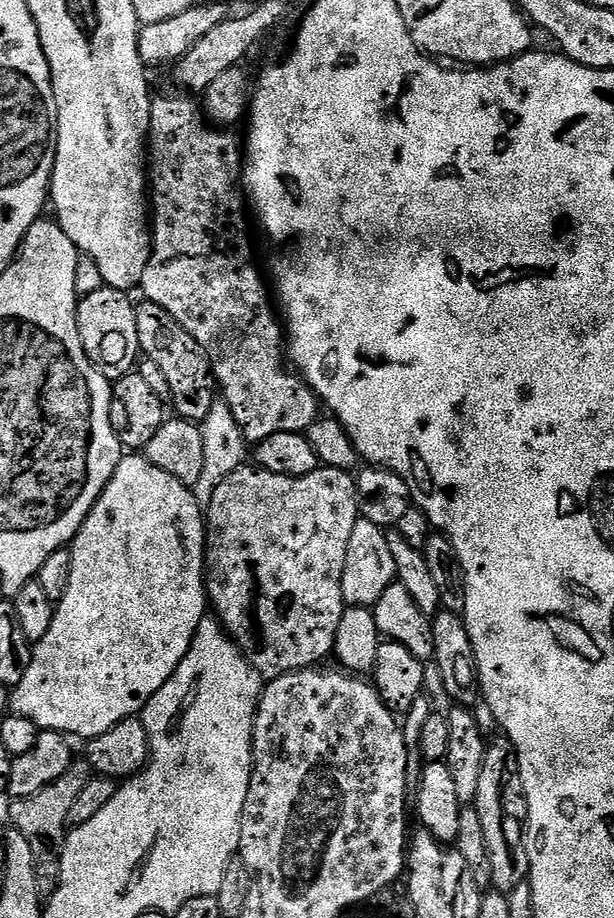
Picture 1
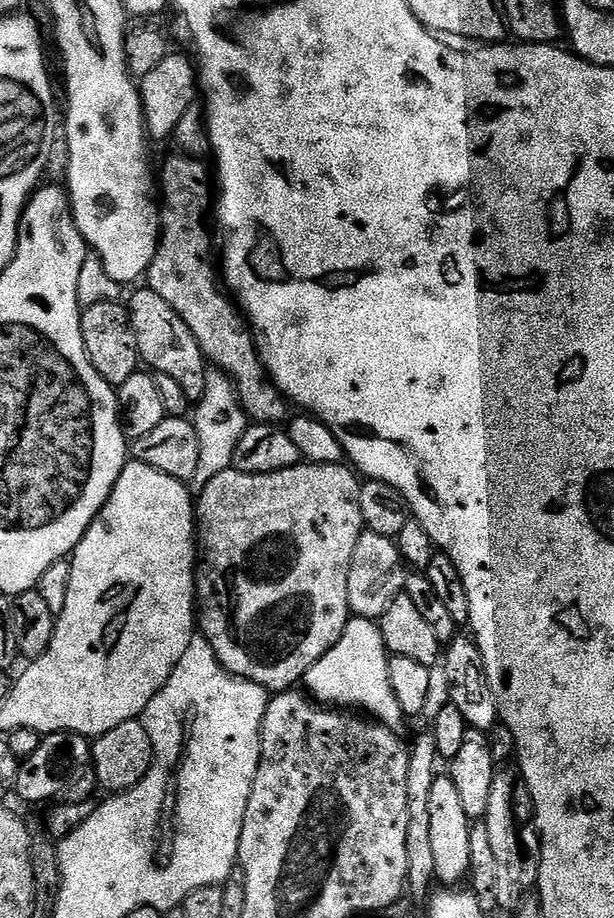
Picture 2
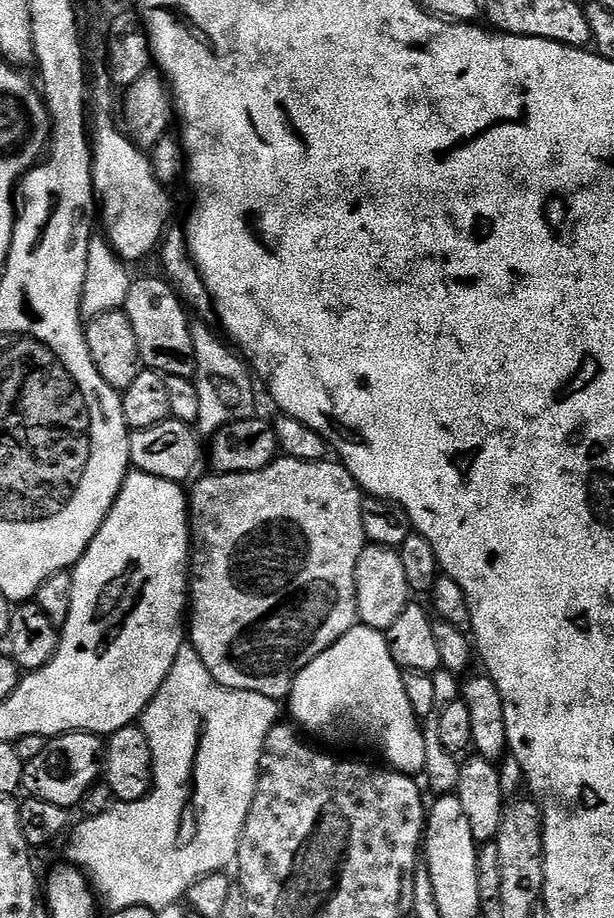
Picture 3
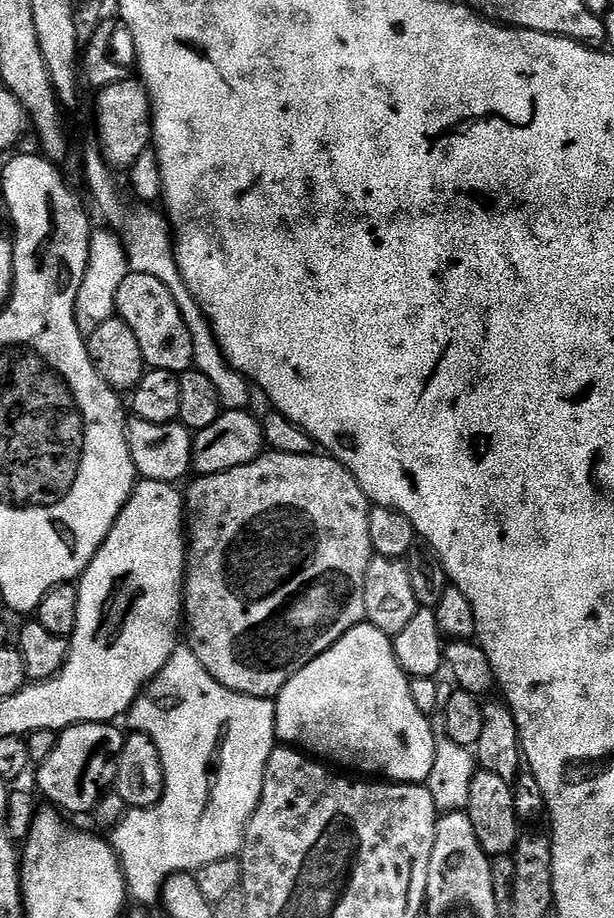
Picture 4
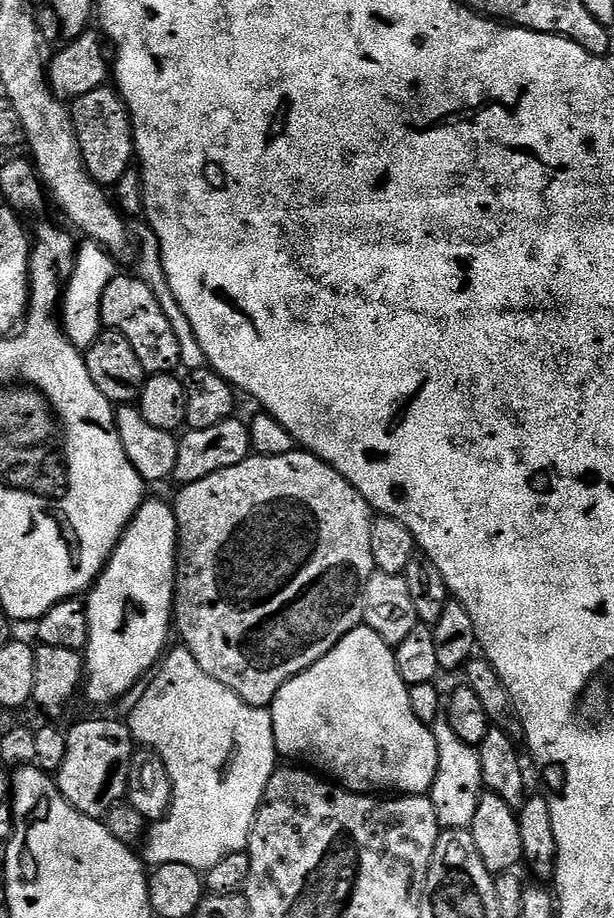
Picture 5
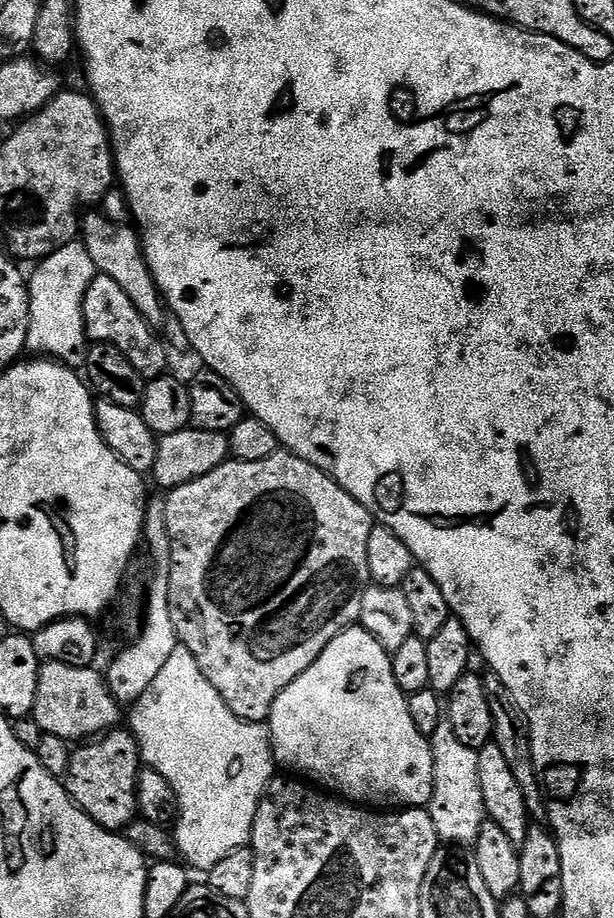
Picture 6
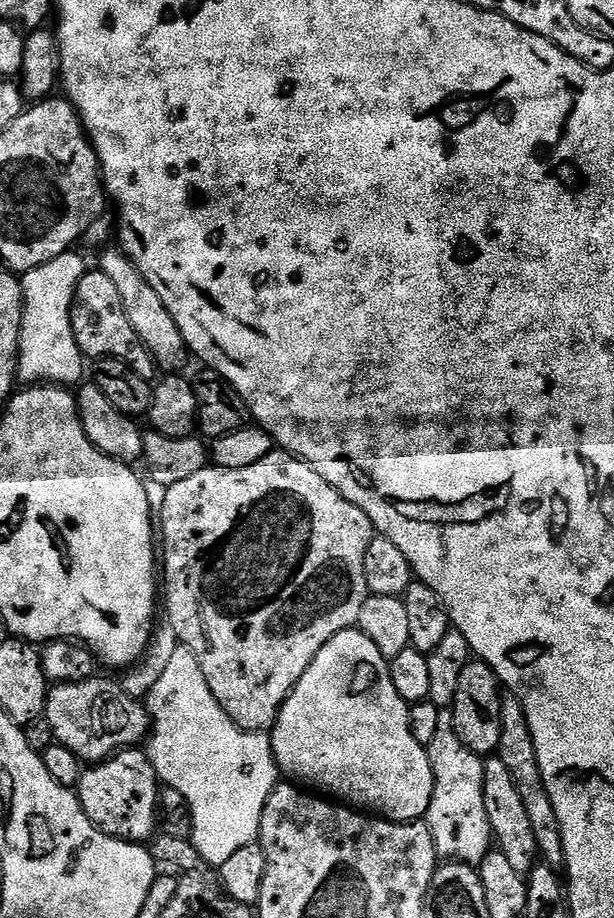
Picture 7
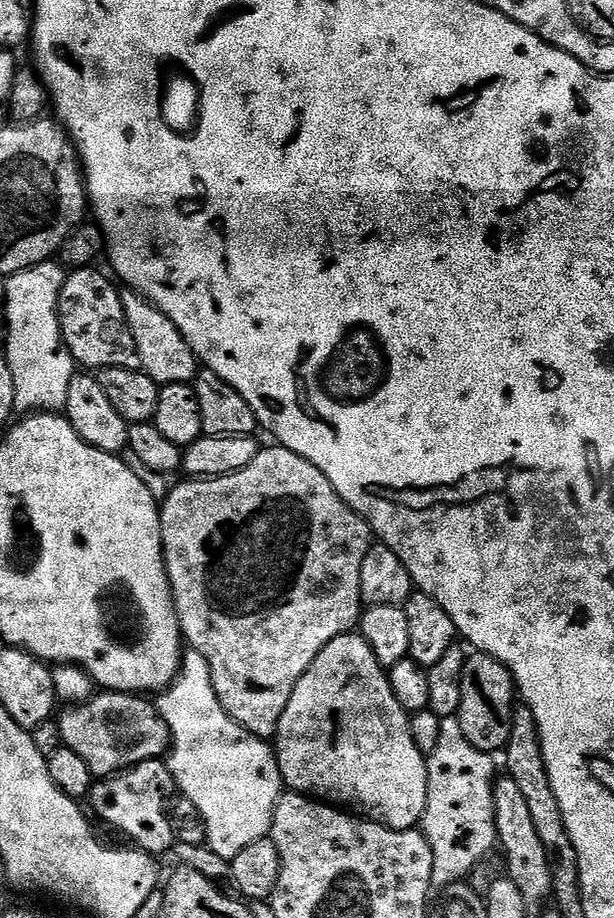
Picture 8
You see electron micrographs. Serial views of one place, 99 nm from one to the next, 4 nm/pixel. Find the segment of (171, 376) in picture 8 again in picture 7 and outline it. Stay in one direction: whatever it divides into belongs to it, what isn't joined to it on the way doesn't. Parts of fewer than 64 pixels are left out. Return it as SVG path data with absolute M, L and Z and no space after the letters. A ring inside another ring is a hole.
M105 249L101 253L103 256L98 268L108 278L113 279L114 286L118 287L118 294L122 295L122 304L126 309L130 324L134 327L134 334L138 334L138 338L142 338L146 350L150 350L150 354L156 360L157 369L168 374L183 369L180 367L190 360L190 353L188 343L182 338L182 330L178 330L178 322L174 322L170 310L166 310L162 298L158 298L154 286L150 286L150 282L146 282L146 278L142 278L142 274L134 266L132 260L121 249L110 249Z

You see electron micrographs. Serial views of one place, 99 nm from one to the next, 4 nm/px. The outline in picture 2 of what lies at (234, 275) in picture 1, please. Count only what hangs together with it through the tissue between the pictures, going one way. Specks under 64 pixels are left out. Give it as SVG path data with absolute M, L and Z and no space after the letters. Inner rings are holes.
M175 154L176 156L172 156L168 161L164 164L164 169L159 169L158 172L158 192L162 197L160 200L160 245L158 246L158 250L154 254L154 262L148 268L148 275L146 277L147 287L152 288L158 294L162 294L162 298L166 298L166 302L170 302L170 306L174 306L174 310L180 315L182 320L186 322L188 326L190 326L190 330L194 334L194 338L200 344L200 349L203 350L205 357L209 361L212 360L217 369L223 370L227 372L229 378L231 378L233 384L236 385L236 389L238 390L238 394L240 395L240 401L242 402L242 406L244 407L244 413L248 416L249 421L255 422L257 424L274 424L277 426L283 425L285 421L289 419L290 411L288 412L288 408L290 409L290 404L287 399L279 392L276 388L276 385L272 383L268 371L264 368L264 362L260 359L260 353L258 351L257 341L254 339L254 333L244 315L243 312L240 311L239 307L234 303L233 297L229 295L227 291L222 287L222 276L218 271L218 264L212 261L212 236L208 233L208 207L213 207L214 204L214 180L210 175L210 168L207 163L203 159L196 159L194 157L190 157L183 154Z

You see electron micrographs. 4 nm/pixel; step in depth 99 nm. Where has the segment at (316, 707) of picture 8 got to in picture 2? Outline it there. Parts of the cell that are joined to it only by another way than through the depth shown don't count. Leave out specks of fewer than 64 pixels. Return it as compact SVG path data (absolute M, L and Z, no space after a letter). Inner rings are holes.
M349 619L340 641L310 666L302 681L303 687L311 699L325 706L359 710L390 729L399 729L400 720L403 721L405 715L402 706L398 706L398 698L394 698L394 686L390 686L389 655L377 621Z

